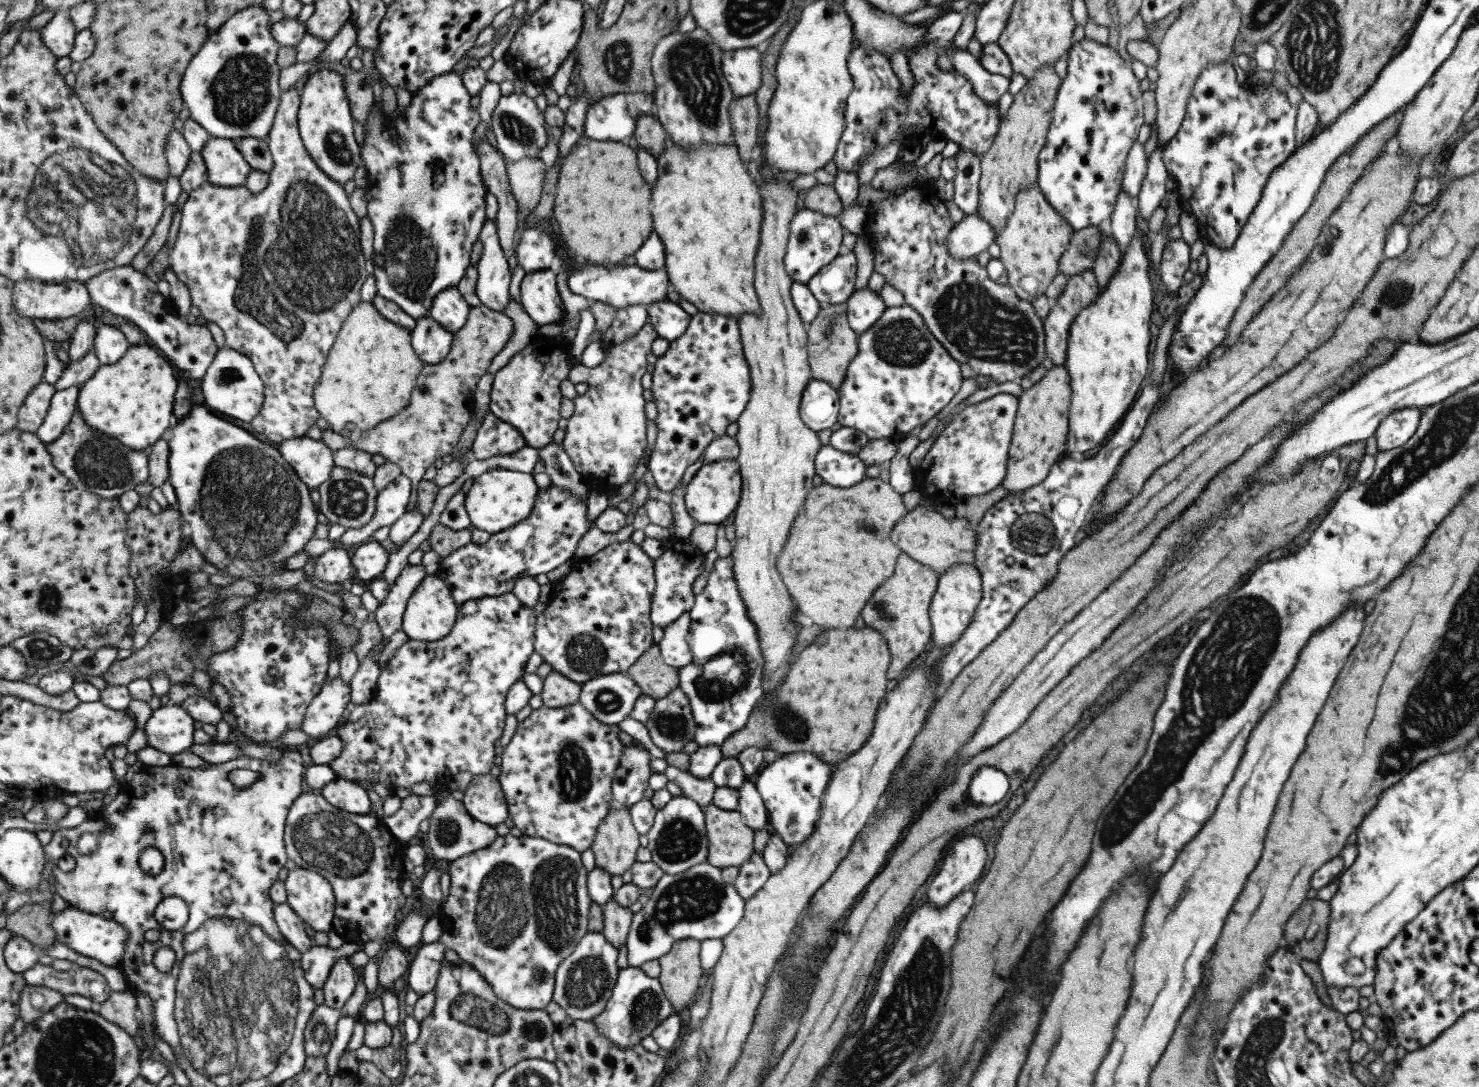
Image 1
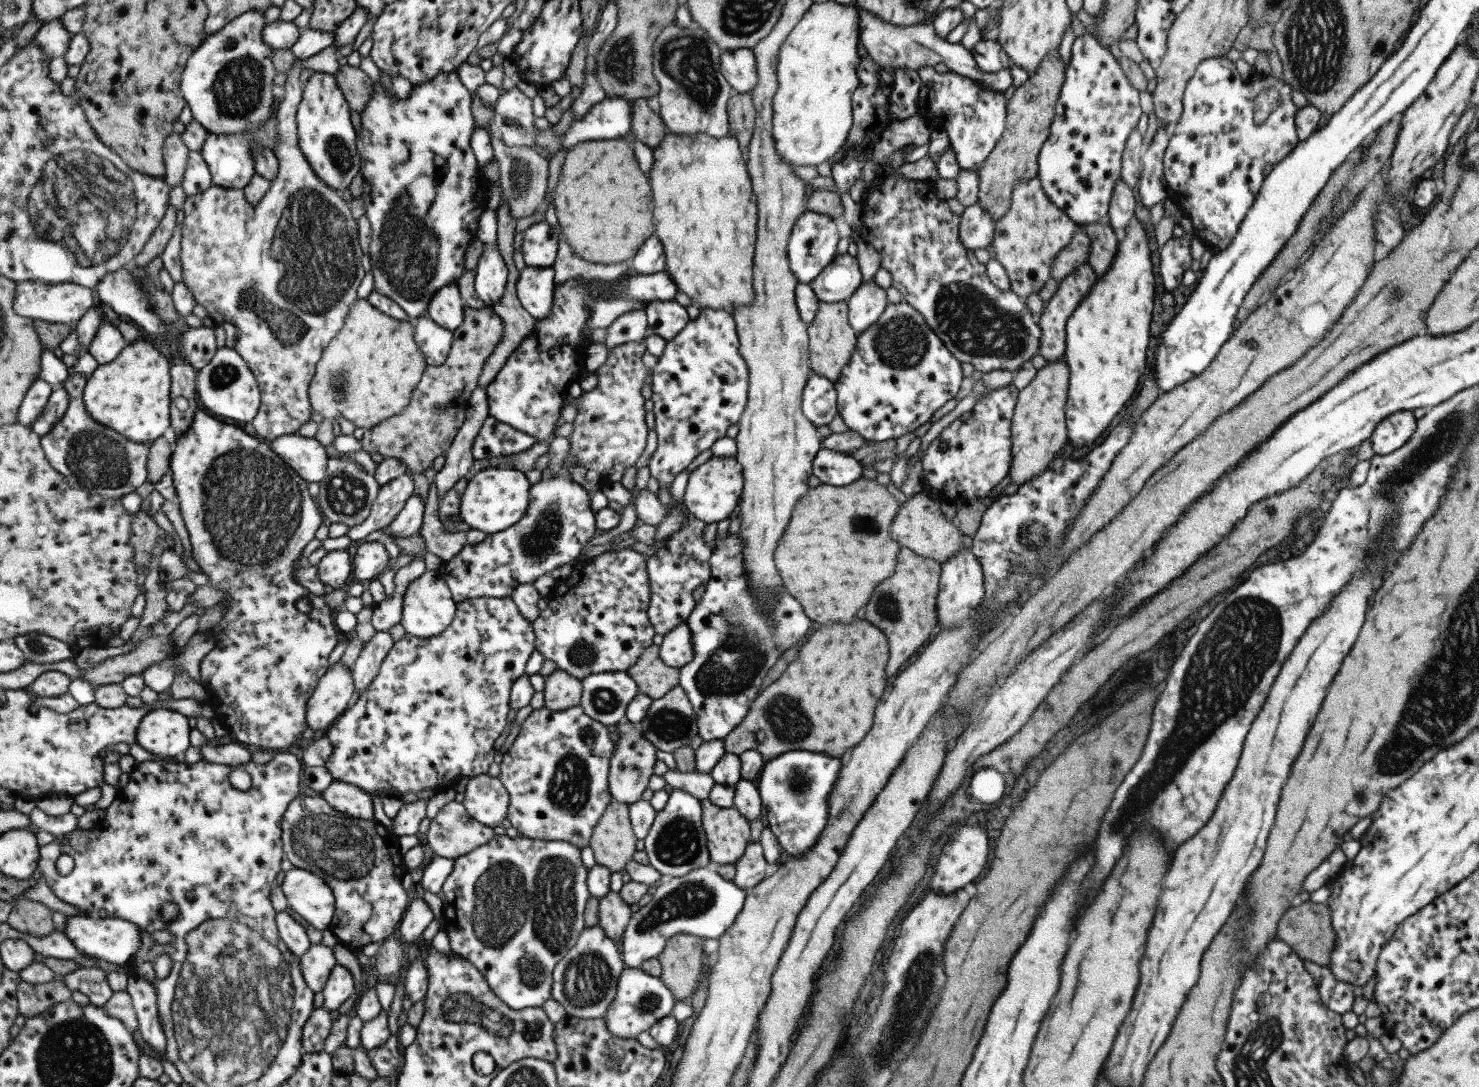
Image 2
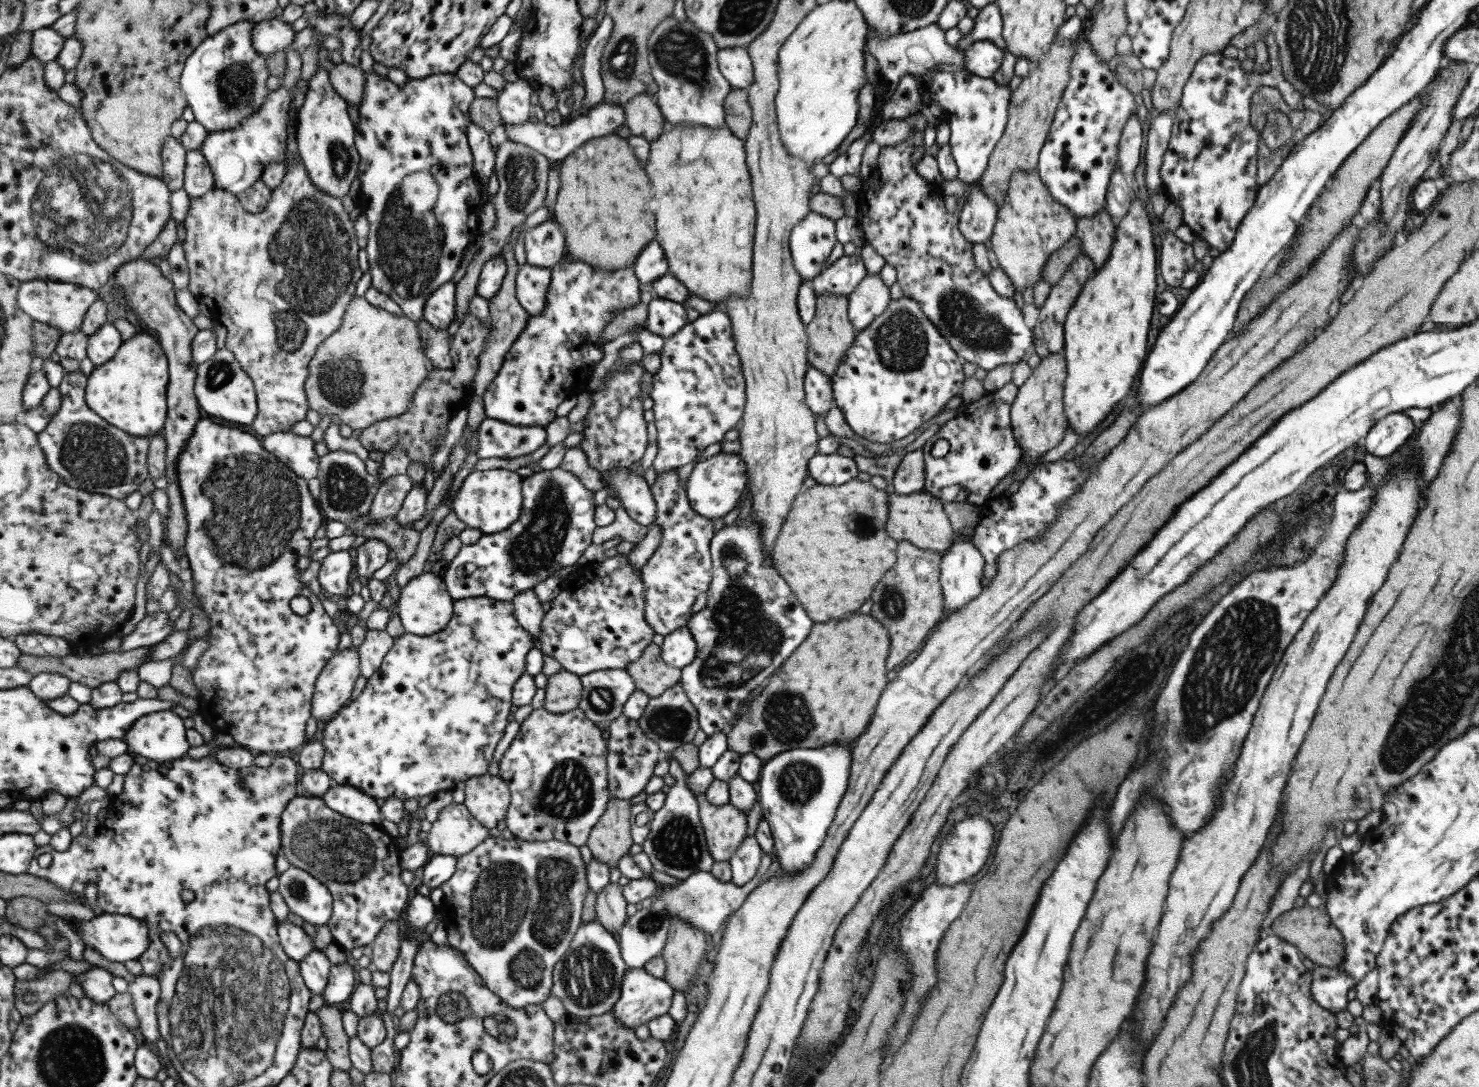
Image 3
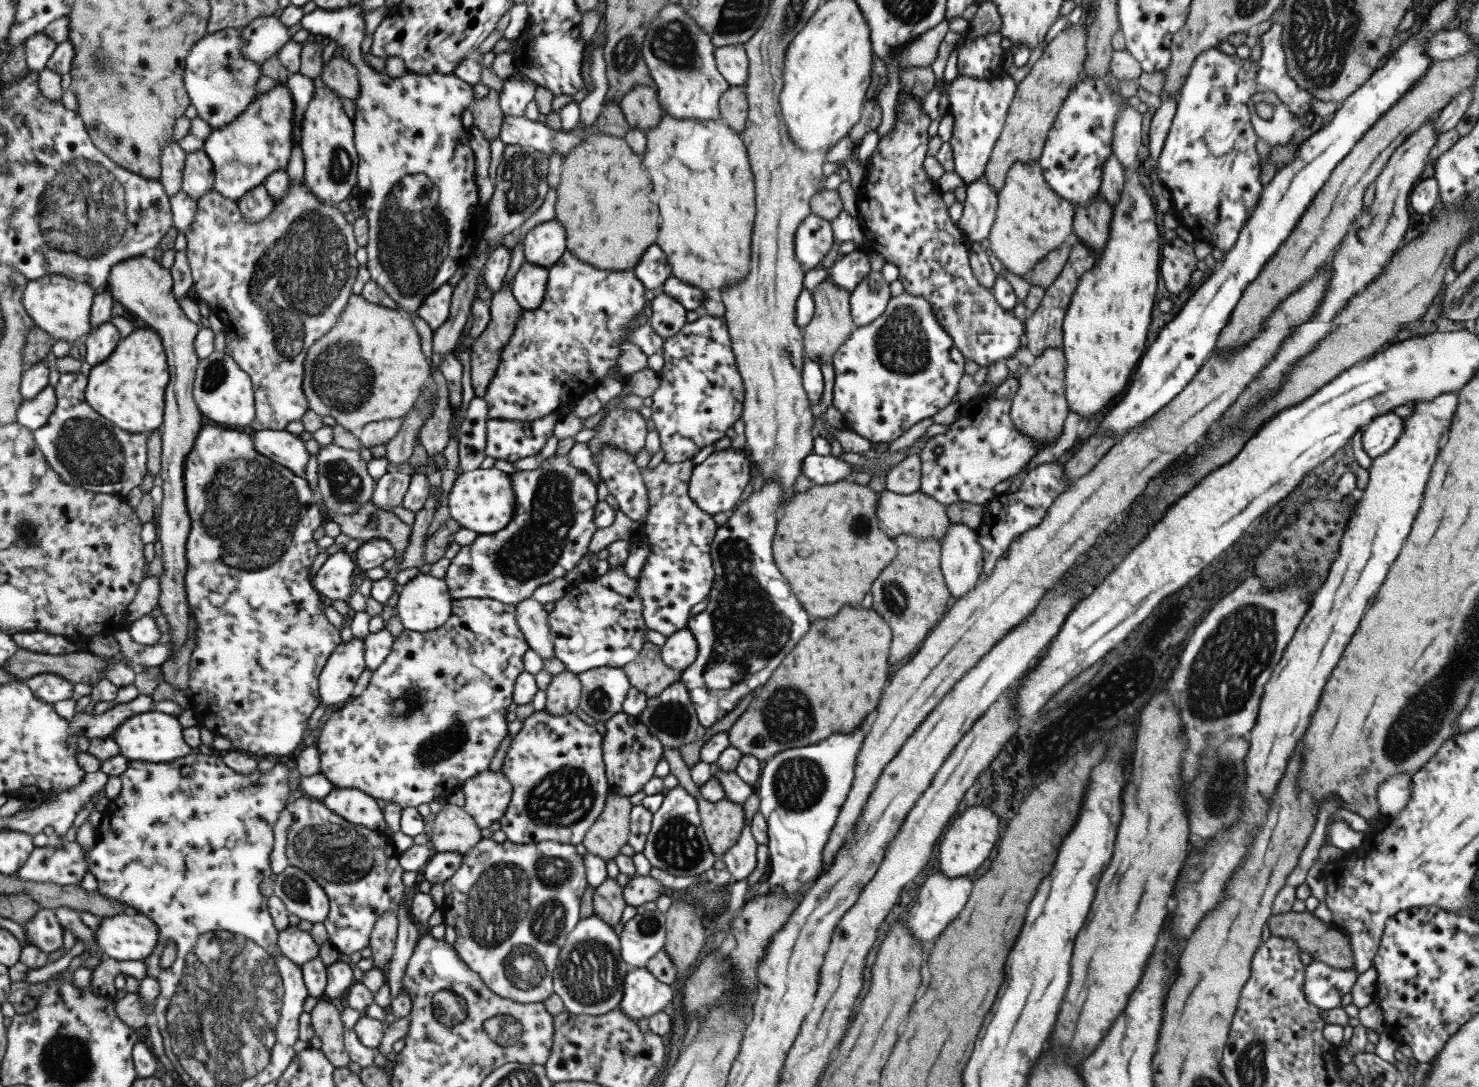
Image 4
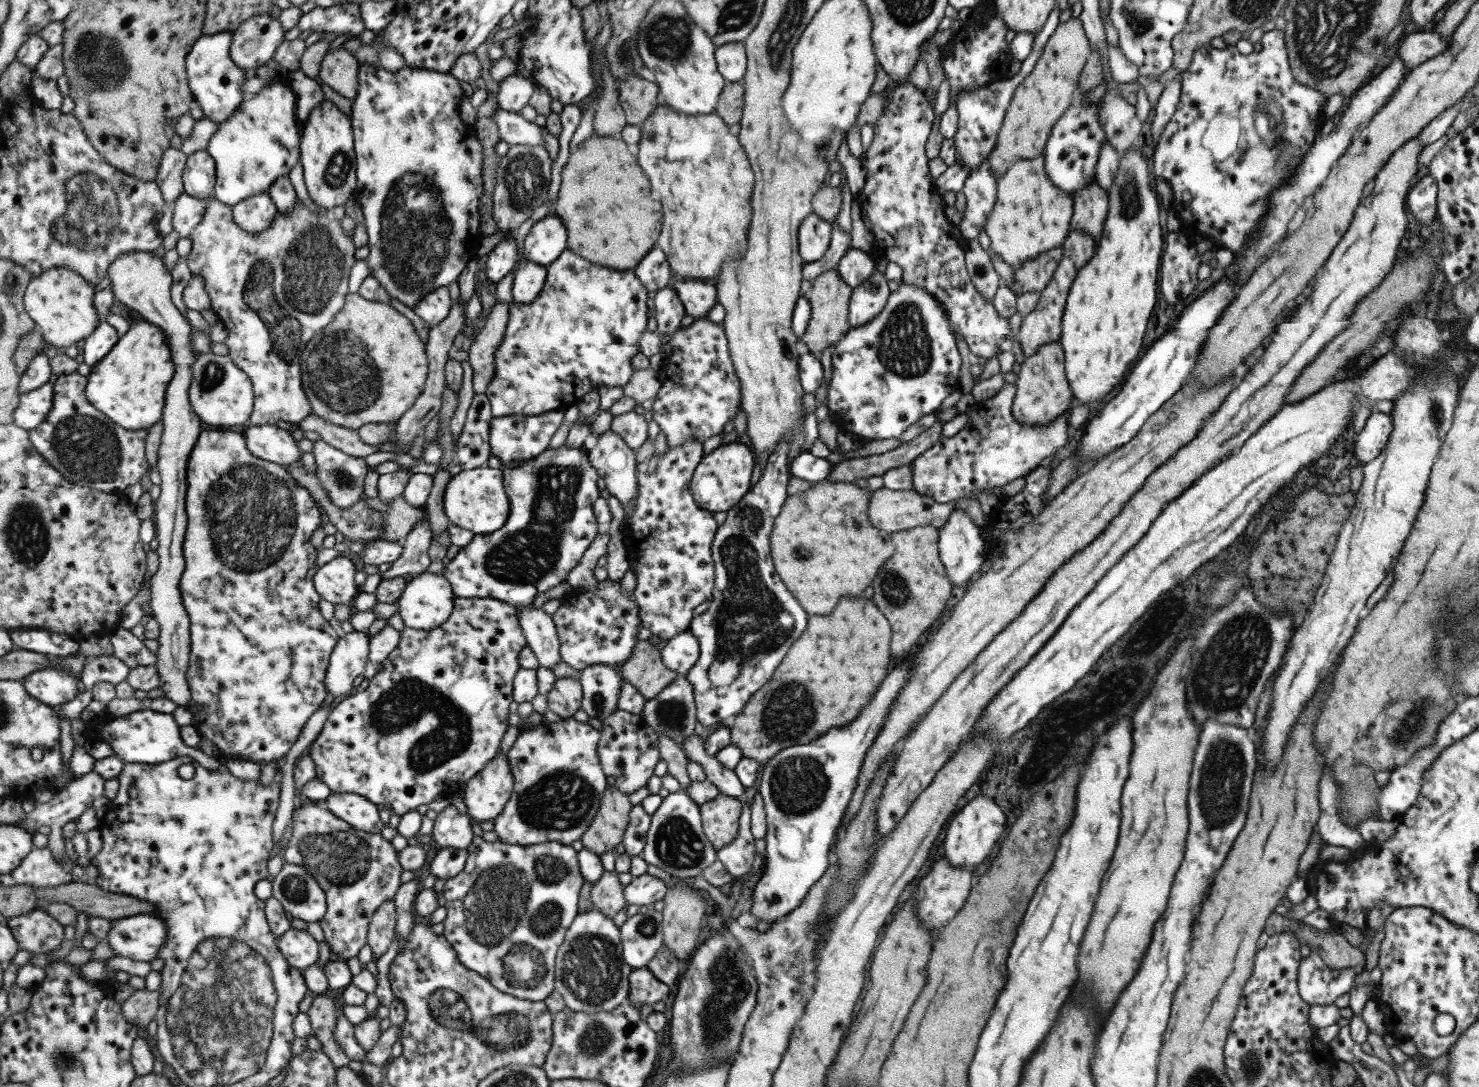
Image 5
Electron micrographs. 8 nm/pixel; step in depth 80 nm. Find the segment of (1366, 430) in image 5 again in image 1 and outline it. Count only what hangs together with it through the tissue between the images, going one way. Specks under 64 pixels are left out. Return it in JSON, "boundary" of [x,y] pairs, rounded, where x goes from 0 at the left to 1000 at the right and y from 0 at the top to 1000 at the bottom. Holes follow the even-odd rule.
{"boundary":[[[947,375],[938,382],[930,395],[930,412],[936,416],[947,410],[957,397],[960,385],[959,375]]]}

